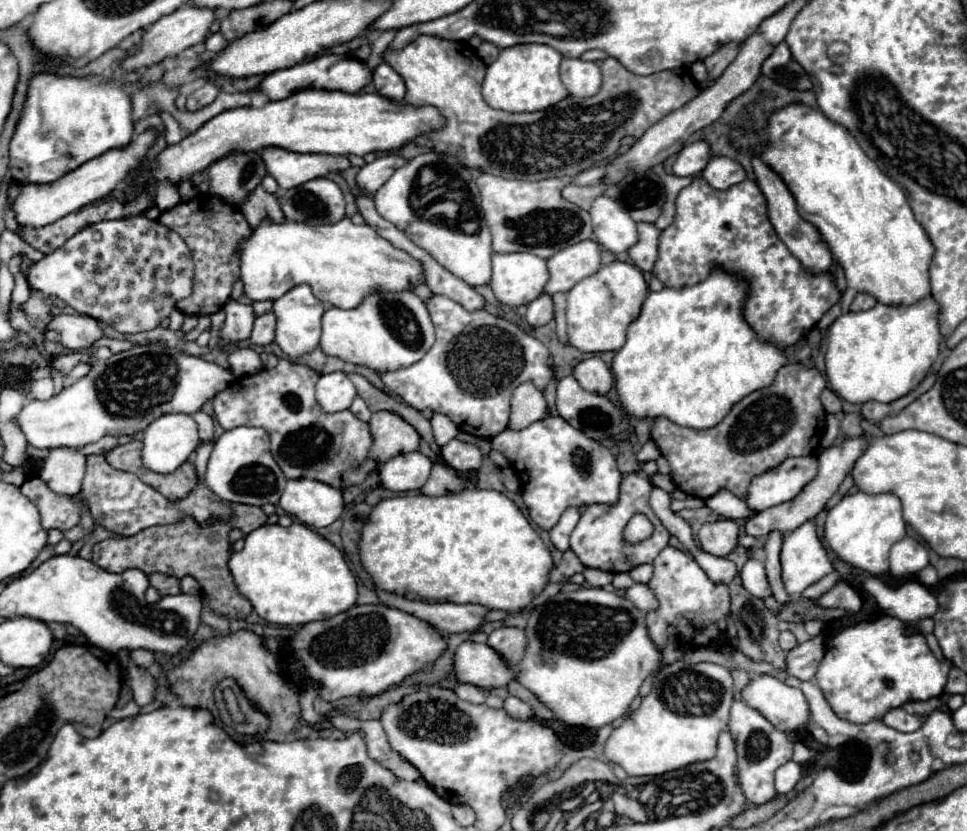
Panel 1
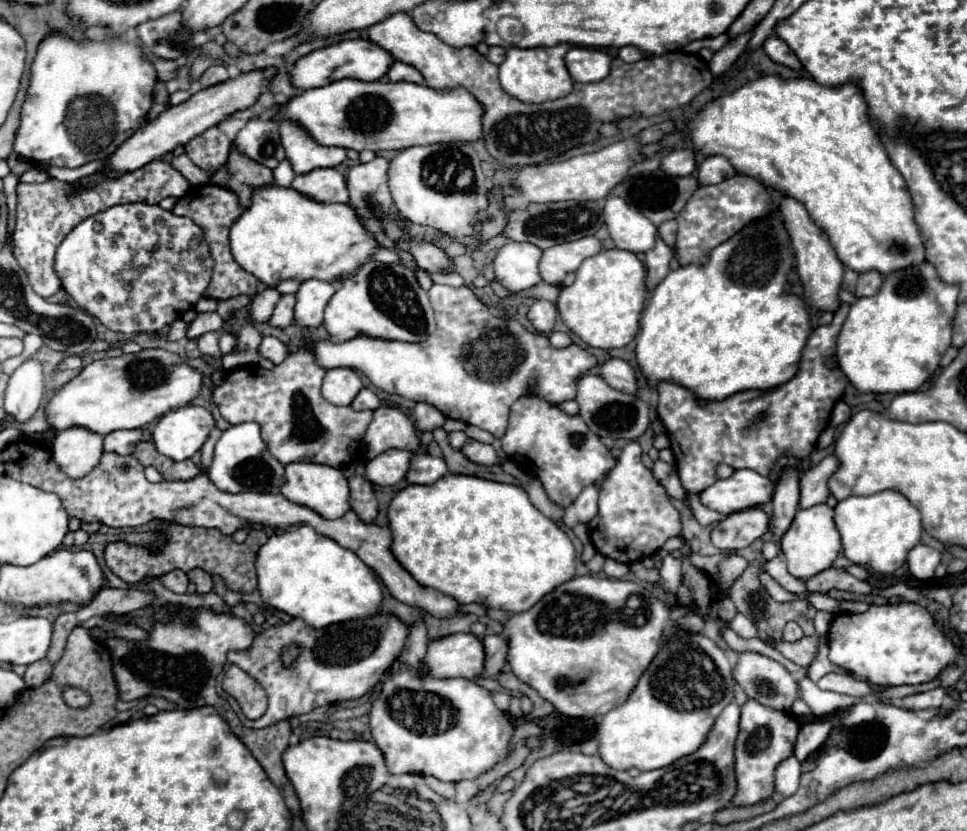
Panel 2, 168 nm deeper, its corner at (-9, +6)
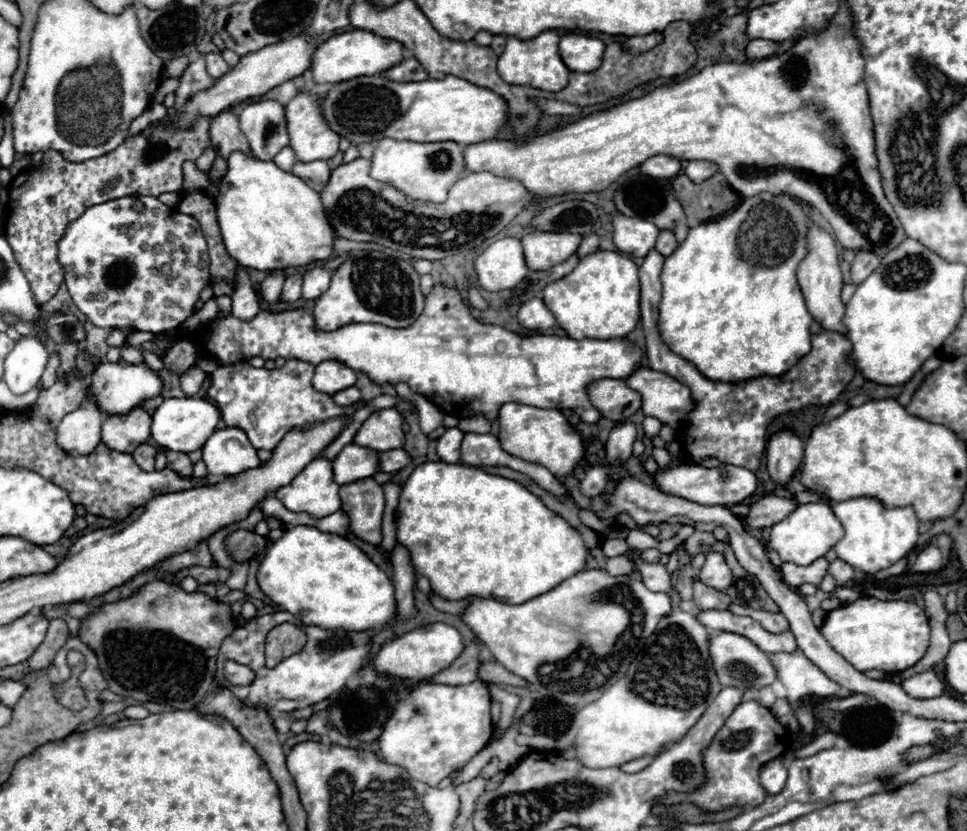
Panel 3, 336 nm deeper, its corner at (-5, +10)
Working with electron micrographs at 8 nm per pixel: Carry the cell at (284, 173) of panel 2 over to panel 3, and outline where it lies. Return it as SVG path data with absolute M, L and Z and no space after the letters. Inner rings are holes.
M284 147L284 149L274 157L274 161L276 161L276 165L278 165L280 169L290 171L290 169L292 169L292 165L296 163L296 155L292 153L292 149L290 149L290 147Z

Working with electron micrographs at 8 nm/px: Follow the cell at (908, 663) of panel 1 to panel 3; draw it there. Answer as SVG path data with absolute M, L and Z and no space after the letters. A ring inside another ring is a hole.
M860 597L854 603L830 611L820 631L830 647L836 649L836 653L840 653L854 669L862 673L870 669L900 673L922 659L930 643L928 619L916 603L880 601L874 597Z

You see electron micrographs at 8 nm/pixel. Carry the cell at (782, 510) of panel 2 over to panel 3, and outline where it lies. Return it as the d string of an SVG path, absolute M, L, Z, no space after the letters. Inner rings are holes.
M784 429L774 433L766 443L768 473L774 479L774 483L786 485L800 467L802 455L804 455L804 443L794 431Z

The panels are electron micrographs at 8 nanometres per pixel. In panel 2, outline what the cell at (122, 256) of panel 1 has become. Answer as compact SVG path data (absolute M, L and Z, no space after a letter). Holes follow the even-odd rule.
M148 203L116 205L116 207L110 207L110 209L102 211L102 213L96 213L92 217L88 217L86 221L82 221L78 227L74 227L66 235L66 239L56 249L56 257L54 257L54 271L56 271L58 279L62 281L62 289L78 303L80 309L84 309L92 317L100 319L102 325L108 327L110 331L120 331L120 333L156 333L164 325L170 325L174 319L180 319L188 309L194 309L196 301L204 295L204 291L208 287L208 281L212 277L212 267L214 267L214 261L212 261L210 249L208 249L208 245L204 241L202 229L188 217L176 217L172 211L164 211L160 205L148 205Z

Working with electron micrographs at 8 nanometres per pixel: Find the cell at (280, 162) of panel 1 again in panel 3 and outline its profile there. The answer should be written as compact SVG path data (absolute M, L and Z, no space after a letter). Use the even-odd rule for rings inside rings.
M302 91L286 105L290 147L298 161L330 159L338 153L340 135L328 129L320 113L320 97L318 93Z

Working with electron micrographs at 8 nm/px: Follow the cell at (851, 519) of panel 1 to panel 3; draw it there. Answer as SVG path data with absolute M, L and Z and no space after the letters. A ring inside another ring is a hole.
M848 499L832 503L832 511L844 527L844 537L834 547L838 559L868 575L888 569L902 557L906 557L918 541L920 521L910 505L898 509L884 509L878 499Z

